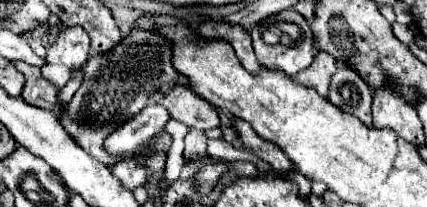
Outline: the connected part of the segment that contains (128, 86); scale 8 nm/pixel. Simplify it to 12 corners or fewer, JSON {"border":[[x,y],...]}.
{"border":[[133,27],[87,61],[61,123],[109,169],[105,137],[175,81],[169,41]]}

